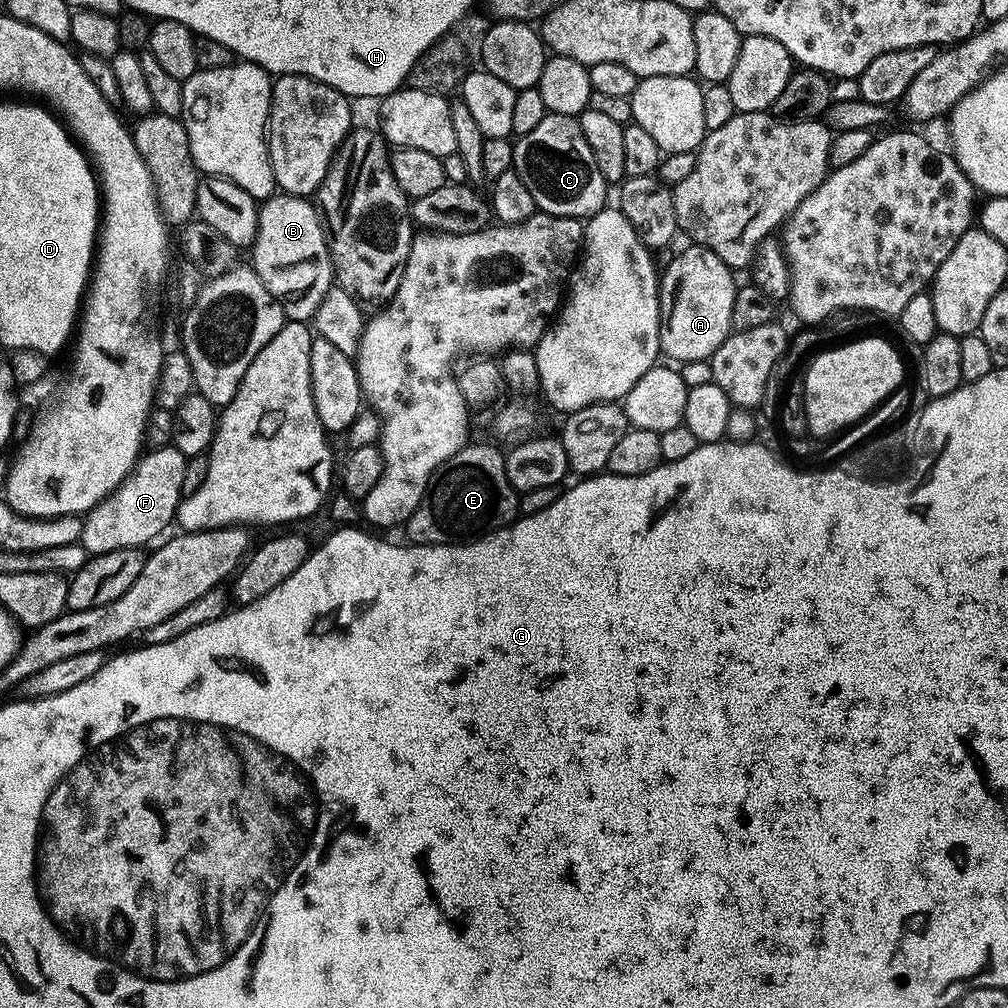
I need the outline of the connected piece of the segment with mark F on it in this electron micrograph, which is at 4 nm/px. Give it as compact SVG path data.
M171 446L145 451L133 464L128 476L109 493L105 500L95 504L83 517L84 525L80 531L79 543L84 544L88 554L101 556L123 548L140 548L145 546L144 544L150 543L155 536L163 537L165 535L165 533L163 534L164 527L175 521L176 512L180 509L180 501L183 497L182 478L185 459L177 448Z

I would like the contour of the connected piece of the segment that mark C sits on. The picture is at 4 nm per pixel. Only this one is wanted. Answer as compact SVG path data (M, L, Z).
M549 114L530 130L530 134L519 137L513 143L514 158L512 166L526 182L526 190L530 190L530 198L534 198L537 209L549 216L575 216L577 218L591 218L601 212L609 203L608 191L610 185L604 179L602 170L598 170L598 162L586 142L586 138L580 129L580 121L575 116L563 116L562 114Z

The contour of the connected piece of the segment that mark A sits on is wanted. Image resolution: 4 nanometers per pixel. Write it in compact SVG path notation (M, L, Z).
M688 246L685 252L680 252L672 261L668 264L668 269L663 269L662 275L658 280L658 295L660 297L660 351L666 357L676 360L672 362L687 362L690 360L707 360L711 361L712 355L718 350L718 346L722 346L722 342L732 332L732 323L730 322L730 310L734 310L734 294L738 287L737 281L732 281L734 276L733 269L729 268L728 265L723 264L718 258L718 254L714 254L708 248L702 248L699 246Z

